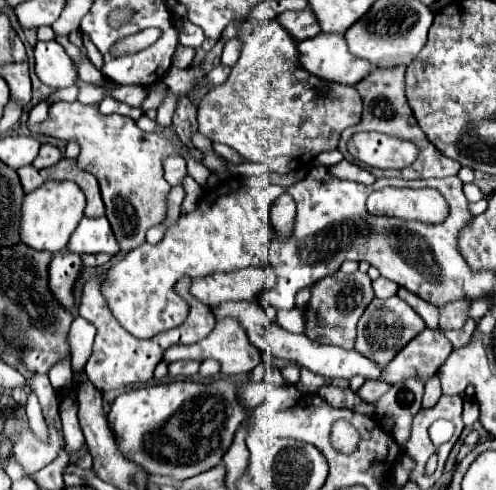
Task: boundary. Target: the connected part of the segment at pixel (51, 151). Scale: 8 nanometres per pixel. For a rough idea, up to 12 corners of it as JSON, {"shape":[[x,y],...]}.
{"shape":[[54,145],[40,147],[32,161],[36,169],[46,169],[62,159]]}

